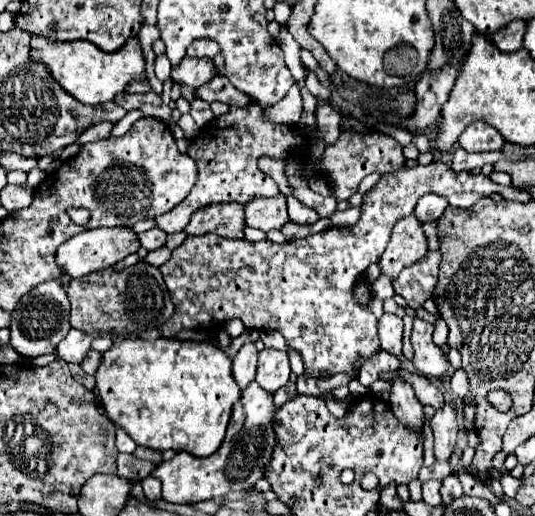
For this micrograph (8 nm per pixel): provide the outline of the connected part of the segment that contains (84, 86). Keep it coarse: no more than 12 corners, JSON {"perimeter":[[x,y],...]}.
{"perimeter":[[31,35],[29,59],[77,101],[145,77],[137,37],[117,53]]}

